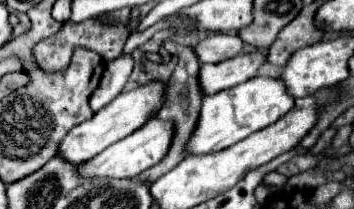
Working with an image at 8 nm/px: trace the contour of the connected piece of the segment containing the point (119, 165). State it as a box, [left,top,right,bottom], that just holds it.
[78,118,172,180]

